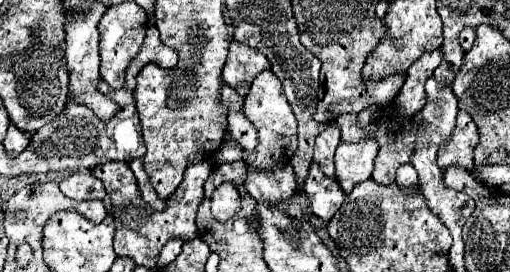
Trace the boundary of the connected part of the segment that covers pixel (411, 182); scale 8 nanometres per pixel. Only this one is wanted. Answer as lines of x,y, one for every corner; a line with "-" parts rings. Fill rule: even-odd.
404,164
396,172
396,184
402,188
414,188
418,184
418,174
410,164

